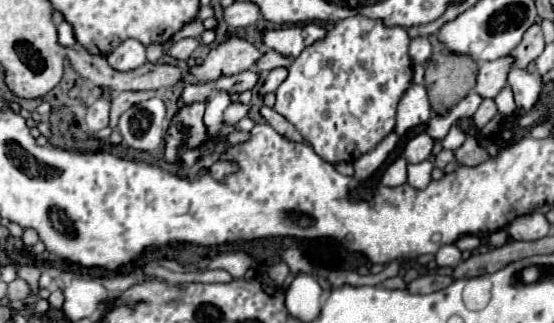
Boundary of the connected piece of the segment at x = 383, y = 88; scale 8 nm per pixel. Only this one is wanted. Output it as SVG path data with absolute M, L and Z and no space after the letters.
M353 16L339 20L325 40L305 48L289 66L287 80L277 88L275 110L283 114L311 144L311 148L329 164L353 162L361 154L373 150L395 128L395 114L401 96L411 86L413 66L407 54L407 30L387 26L383 20Z

